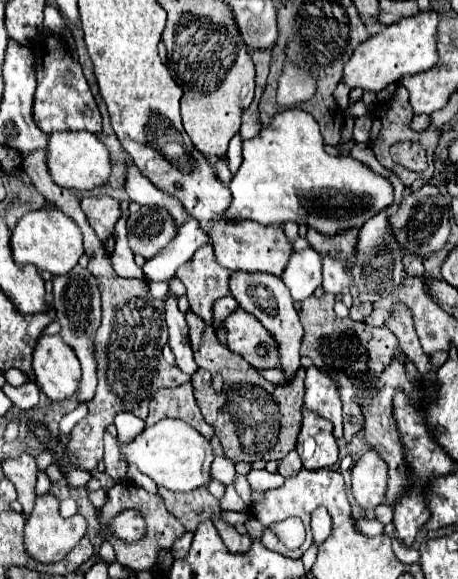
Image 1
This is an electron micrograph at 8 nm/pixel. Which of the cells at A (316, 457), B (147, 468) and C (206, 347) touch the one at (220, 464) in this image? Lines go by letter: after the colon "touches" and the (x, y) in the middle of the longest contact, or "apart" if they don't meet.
A: apart
B: touches (212, 459)
C: touches (222, 450)

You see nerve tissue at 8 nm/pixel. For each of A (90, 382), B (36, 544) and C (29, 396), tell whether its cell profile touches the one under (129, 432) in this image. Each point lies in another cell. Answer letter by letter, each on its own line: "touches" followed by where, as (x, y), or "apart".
A: apart
B: apart
C: apart

